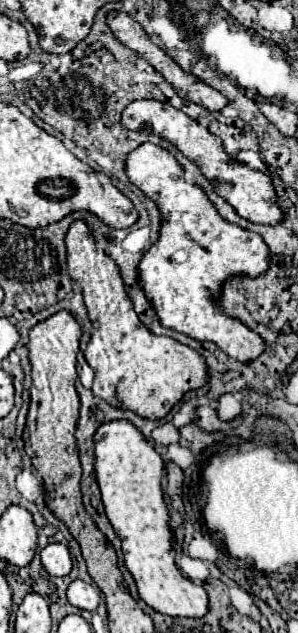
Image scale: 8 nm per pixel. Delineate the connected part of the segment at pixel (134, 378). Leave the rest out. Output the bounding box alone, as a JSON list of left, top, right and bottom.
[66,221,210,419]

